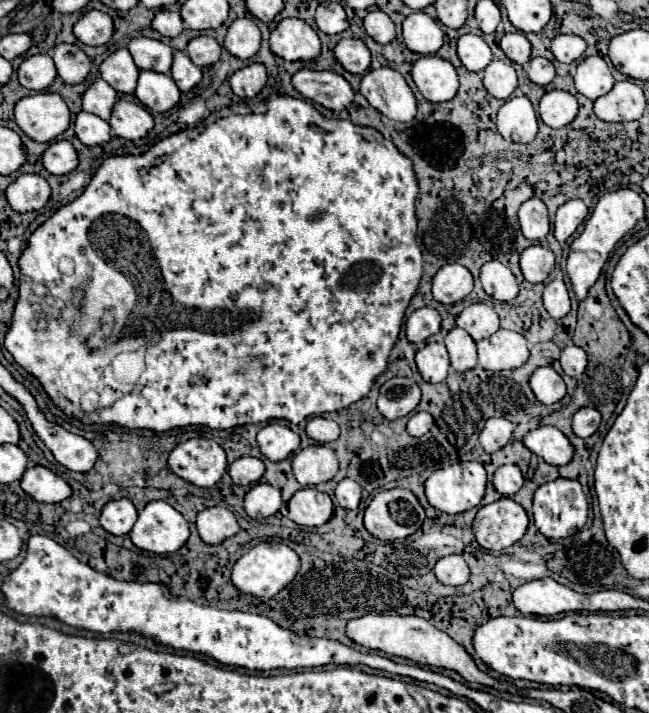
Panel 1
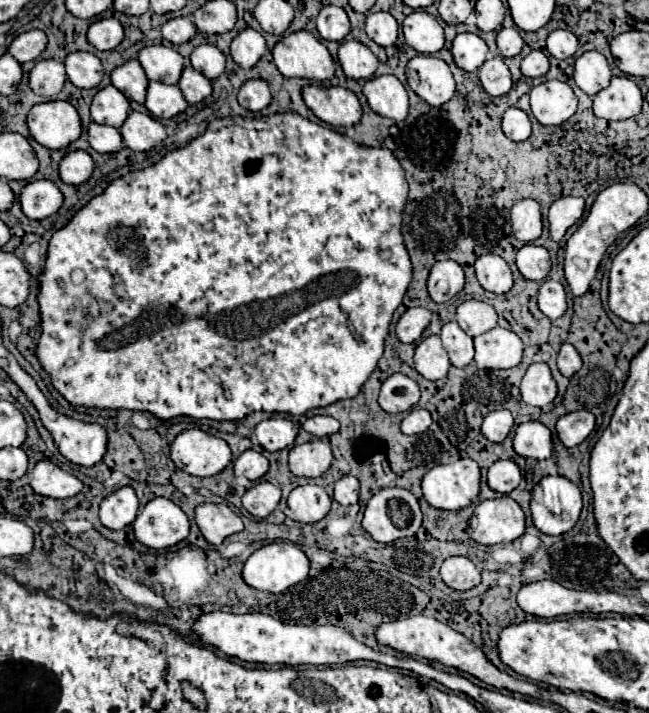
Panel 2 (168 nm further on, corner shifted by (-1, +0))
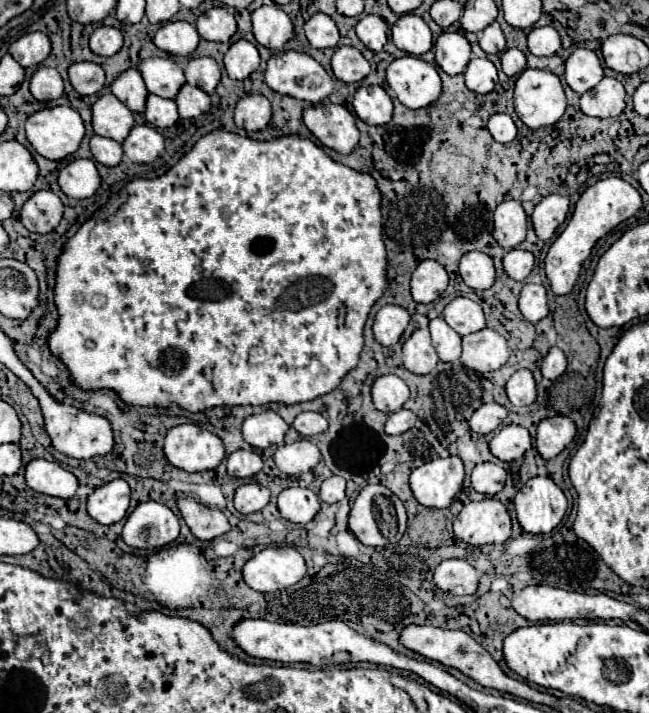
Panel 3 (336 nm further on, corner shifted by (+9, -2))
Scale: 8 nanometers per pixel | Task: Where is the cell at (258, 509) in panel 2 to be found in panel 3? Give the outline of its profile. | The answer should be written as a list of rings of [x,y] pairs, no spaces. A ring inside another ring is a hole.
[[[260,483],[242,485],[236,489],[236,495],[234,495],[234,507],[242,515],[264,509],[268,505],[268,501],[270,501],[270,491]]]

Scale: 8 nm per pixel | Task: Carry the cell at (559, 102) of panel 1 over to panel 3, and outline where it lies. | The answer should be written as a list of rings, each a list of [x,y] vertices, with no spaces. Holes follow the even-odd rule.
[[[526,69],[514,87],[514,107],[530,129],[554,125],[566,111],[560,79],[548,71]]]

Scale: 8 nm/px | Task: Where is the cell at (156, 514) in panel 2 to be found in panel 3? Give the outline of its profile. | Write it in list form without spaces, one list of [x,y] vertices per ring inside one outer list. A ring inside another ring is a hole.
[[[158,501],[140,503],[126,519],[122,539],[130,547],[154,549],[172,543],[180,533],[178,517]]]

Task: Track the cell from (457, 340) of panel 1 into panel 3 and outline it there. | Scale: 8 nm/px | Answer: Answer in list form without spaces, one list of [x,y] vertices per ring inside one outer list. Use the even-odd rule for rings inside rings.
[[[436,317],[430,321],[430,335],[436,347],[436,353],[442,361],[446,363],[460,361],[460,353],[462,353],[460,335],[452,331],[452,327],[448,327],[448,323],[442,317]]]

